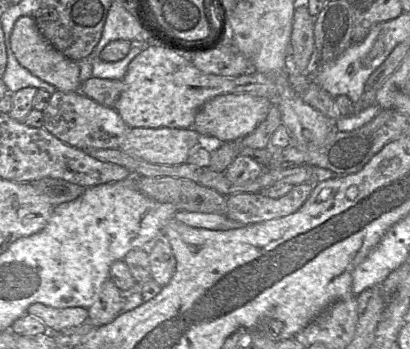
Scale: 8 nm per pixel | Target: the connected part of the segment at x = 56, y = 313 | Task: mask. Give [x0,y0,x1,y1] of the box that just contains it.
[27,303,89,333]

